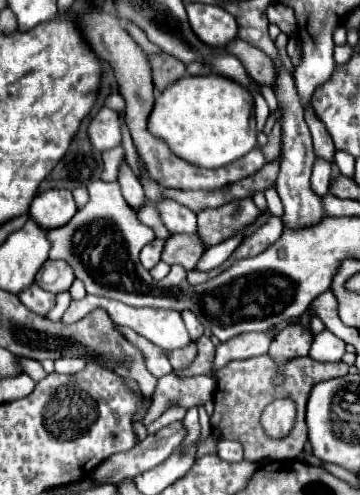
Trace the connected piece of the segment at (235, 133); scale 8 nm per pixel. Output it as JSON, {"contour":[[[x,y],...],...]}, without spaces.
{"contour":[[[207,74],[207,76],[183,76],[169,88],[165,88],[159,98],[155,100],[153,112],[149,116],[149,130],[163,138],[169,148],[187,162],[193,162],[197,166],[205,168],[217,168],[225,166],[247,152],[251,152],[257,144],[257,128],[255,128],[255,114],[253,114],[253,96],[247,88],[243,88],[239,82],[225,78],[221,74]]]}

